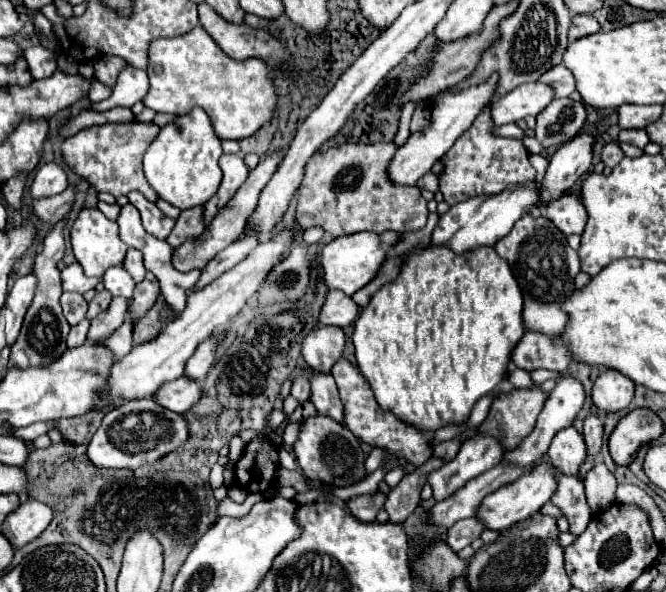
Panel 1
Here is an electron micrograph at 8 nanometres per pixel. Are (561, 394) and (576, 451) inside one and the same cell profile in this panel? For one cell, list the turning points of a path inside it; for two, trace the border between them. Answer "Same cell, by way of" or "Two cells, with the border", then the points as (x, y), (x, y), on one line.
Two cells, with the border (547, 454), (552, 439), (554, 439), (554, 437), (562, 429), (567, 429), (568, 427), (572, 426)

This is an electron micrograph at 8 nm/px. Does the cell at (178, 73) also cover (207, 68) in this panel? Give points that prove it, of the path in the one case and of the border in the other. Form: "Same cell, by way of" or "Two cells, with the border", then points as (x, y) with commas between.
Same cell, by way of (192, 75)

